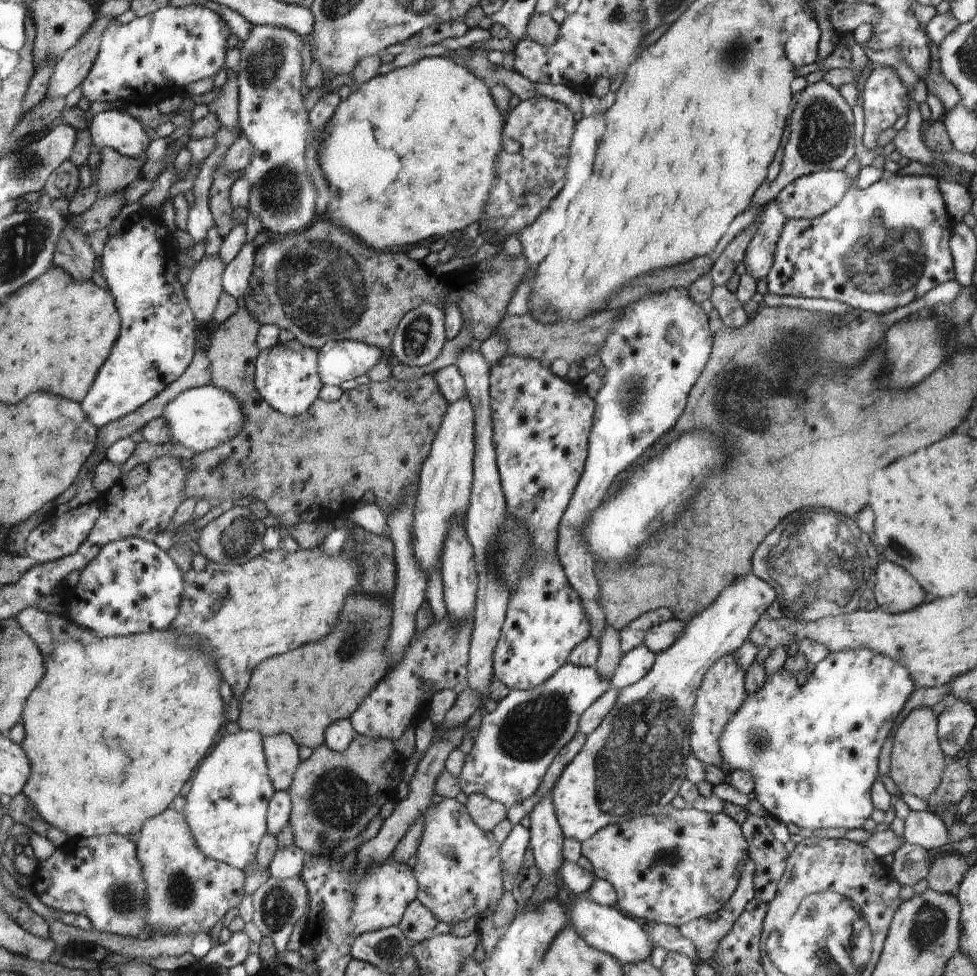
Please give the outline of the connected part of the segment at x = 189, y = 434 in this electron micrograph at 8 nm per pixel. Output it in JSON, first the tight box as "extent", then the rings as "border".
{"extent":[164,384,248,453],"border":[[[212,384],[181,392],[164,409],[171,428],[172,441],[197,453],[203,453],[233,439],[244,427],[248,417],[242,403],[233,393]]]}

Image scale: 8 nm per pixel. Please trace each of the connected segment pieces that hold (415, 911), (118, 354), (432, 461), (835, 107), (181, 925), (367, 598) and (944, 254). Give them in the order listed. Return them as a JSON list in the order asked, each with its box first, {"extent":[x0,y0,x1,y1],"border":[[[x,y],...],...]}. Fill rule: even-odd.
[{"extent":[397,898,438,944],"border":[[[416,898],[406,907],[397,927],[415,944],[432,938],[436,924],[438,921],[434,914]]]},{"extent":[81,213,199,430],"border":[[[148,213],[143,216],[144,218],[138,222],[127,224],[121,235],[109,235],[100,256],[101,274],[107,281],[109,293],[115,300],[121,318],[121,329],[106,362],[100,367],[88,394],[81,402],[84,411],[98,430],[110,421],[134,412],[162,392],[188,368],[195,353],[195,330],[199,326],[193,315],[193,309],[188,306],[188,296],[184,296],[185,288],[182,288],[182,284],[176,278],[178,274],[176,252],[164,250],[162,242],[160,242],[160,250],[156,250],[157,218]]]},{"extent":[413,392,476,572],"border":[[[464,392],[464,395],[449,405],[420,472],[413,522],[413,547],[421,567],[425,568],[426,572],[432,572],[437,566],[449,524],[454,519],[462,519],[463,523],[466,520],[474,480],[474,458],[476,413],[473,411],[472,401]]]},{"extent":[749,80,855,208],"border":[[[821,80],[807,85],[800,92],[800,100],[791,114],[790,137],[784,146],[779,174],[769,180],[750,200],[749,208],[764,207],[768,201],[775,199],[778,193],[793,180],[818,171],[842,171],[855,158],[854,115],[852,109],[840,95],[840,91],[831,84]]]},{"extent":[136,809,245,935],"border":[[[166,809],[162,816],[153,816],[146,828],[141,828],[140,840],[136,844],[137,857],[144,869],[148,896],[147,925],[153,931],[164,931],[171,935],[194,934],[212,930],[212,926],[244,898],[245,874],[242,869],[224,861],[212,860],[198,848],[193,831],[182,812]]]},{"extent":[240,590,392,747],"border":[[[356,590],[342,608],[334,636],[326,636],[326,640],[306,644],[306,648],[282,656],[272,656],[254,672],[246,700],[244,696],[240,698],[240,728],[245,731],[256,728],[264,737],[286,732],[299,745],[320,747],[325,742],[324,728],[338,718],[352,715],[389,672],[391,662],[385,646],[392,631],[392,618],[391,600]]]},{"extent":[767,174,955,315],"border":[[[892,174],[890,178],[878,178],[865,189],[852,185],[836,206],[818,218],[786,219],[776,245],[774,266],[767,274],[767,290],[778,296],[840,300],[853,309],[877,315],[906,307],[935,286],[955,278],[948,215],[938,179],[932,175]]]}]

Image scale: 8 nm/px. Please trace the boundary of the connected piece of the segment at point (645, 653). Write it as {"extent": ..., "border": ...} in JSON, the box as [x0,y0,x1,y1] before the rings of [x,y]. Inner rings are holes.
{"extent":[611,645,656,691],"border":[[[640,645],[633,648],[621,656],[620,662],[611,676],[611,686],[619,691],[632,686],[648,674],[655,660],[656,654],[646,646]]]}

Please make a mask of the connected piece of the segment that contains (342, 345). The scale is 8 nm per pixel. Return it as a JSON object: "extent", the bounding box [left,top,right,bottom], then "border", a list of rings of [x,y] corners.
{"extent":[318,341,382,386],"border":[[[330,341],[318,351],[318,374],[322,384],[340,386],[342,382],[366,374],[373,366],[379,363],[382,349],[369,345],[364,341]]]}

